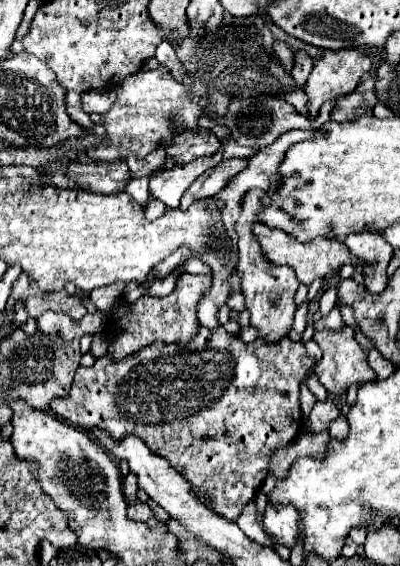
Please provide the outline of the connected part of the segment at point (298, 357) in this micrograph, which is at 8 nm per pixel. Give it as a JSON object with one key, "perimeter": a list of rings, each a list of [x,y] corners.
{"perimeter":[[[199,326],[199,332],[195,334],[195,338],[191,338],[191,342],[187,344],[165,344],[161,340],[149,344],[147,348],[129,354],[123,360],[111,360],[109,356],[101,356],[95,360],[95,364],[91,368],[79,368],[73,380],[73,386],[69,390],[69,394],[65,398],[53,398],[51,400],[51,410],[77,426],[83,428],[93,428],[99,426],[101,430],[107,430],[113,438],[123,438],[125,434],[135,434],[139,438],[143,438],[143,442],[147,442],[147,446],[151,448],[151,452],[155,452],[157,456],[165,458],[193,488],[193,492],[203,494],[205,498],[211,498],[213,510],[217,514],[221,514],[223,518],[235,522],[241,514],[241,508],[253,500],[253,496],[257,494],[261,482],[267,476],[267,466],[269,460],[273,456],[273,450],[287,446],[303,428],[303,420],[301,420],[301,408],[299,408],[299,382],[309,374],[309,370],[315,366],[315,358],[307,354],[303,342],[293,342],[289,338],[283,338],[283,342],[279,346],[263,346],[263,342],[251,342],[251,344],[243,344],[237,336],[229,336],[229,332],[225,332],[223,326],[219,326],[217,330],[209,330],[205,326]]]}

